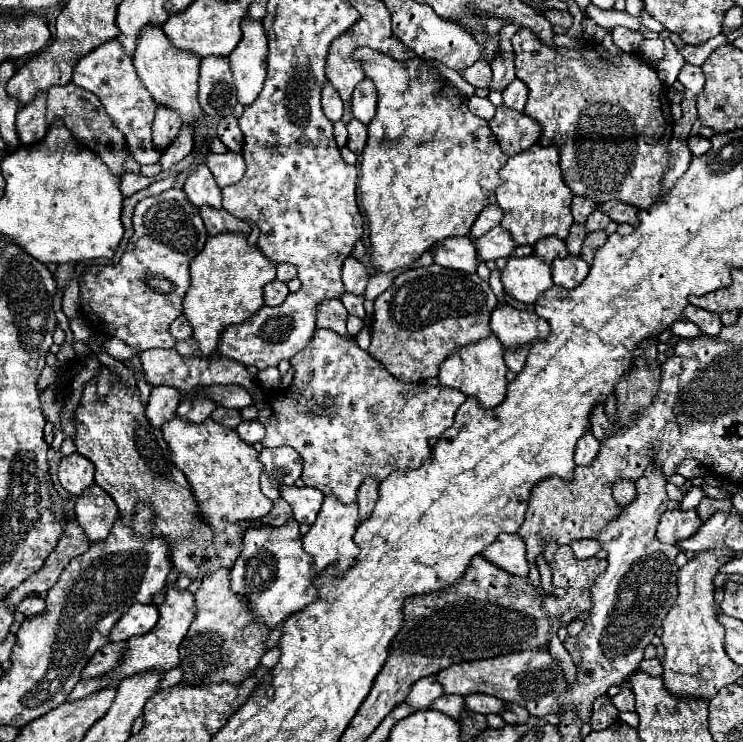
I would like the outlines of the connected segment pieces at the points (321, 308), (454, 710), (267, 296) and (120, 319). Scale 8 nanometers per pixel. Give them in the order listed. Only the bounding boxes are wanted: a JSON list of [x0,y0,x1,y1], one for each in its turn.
[[317,299,351,339],[431,695,465,719],[263,281,289,305],[79,189,207,371]]

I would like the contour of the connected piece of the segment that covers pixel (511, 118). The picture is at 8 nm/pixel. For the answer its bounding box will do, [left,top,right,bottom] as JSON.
[489,105,541,157]

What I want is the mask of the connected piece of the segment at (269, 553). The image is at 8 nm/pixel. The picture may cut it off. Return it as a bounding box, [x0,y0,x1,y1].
[231,519,317,629]

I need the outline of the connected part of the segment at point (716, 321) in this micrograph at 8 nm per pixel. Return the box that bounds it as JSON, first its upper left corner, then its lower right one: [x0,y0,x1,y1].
[683,305,723,337]

